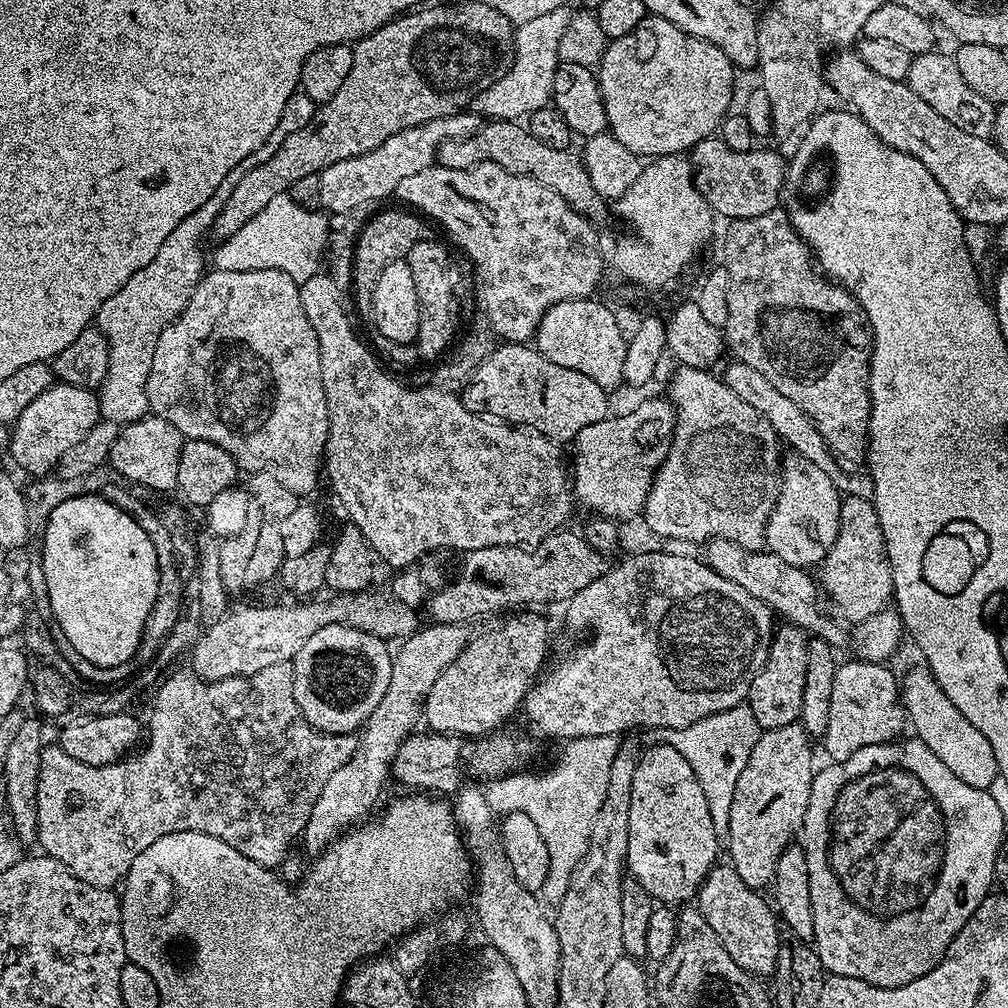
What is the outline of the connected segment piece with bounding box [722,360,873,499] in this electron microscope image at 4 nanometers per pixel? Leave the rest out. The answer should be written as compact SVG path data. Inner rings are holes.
M734 360L731 365L722 372L722 379L728 388L734 390L738 398L742 398L747 405L753 406L758 414L762 414L773 430L775 430L777 437L784 443L784 441L791 447L789 448L795 455L807 458L818 466L820 470L825 470L826 474L830 474L831 480L834 481L835 486L843 495L862 497L864 499L871 499L873 494L873 480L871 476L862 473L848 473L841 468L834 455L826 448L825 440L817 432L817 427L814 426L809 416L790 398L783 397L781 393L774 386L770 385L758 370L753 367L746 366L745 363Z

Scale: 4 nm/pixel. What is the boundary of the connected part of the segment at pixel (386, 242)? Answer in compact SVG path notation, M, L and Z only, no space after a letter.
M403 207L388 208L385 212L369 215L364 229L356 239L356 253L352 259L352 286L351 295L356 295L356 312L364 318L372 315L372 295L374 286L378 282L378 274L390 266L390 262L398 262L407 257L410 246L417 245L423 240L433 239L433 225L423 215Z

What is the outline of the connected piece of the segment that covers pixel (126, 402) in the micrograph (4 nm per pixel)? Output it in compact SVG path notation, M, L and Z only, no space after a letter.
M239 171L232 172L226 178L222 178L222 186L218 186L218 190L214 190L214 194L210 194L209 200L203 206L198 206L198 210L194 210L194 214L190 214L190 218L182 218L182 222L178 222L178 226L174 226L174 230L170 230L166 242L162 242L162 246L158 246L158 254L154 254L154 259L147 266L142 266L142 270L138 270L138 274L134 274L130 278L130 282L123 284L113 296L106 298L106 302L102 302L102 306L96 312L95 327L99 328L108 339L106 376L98 389L100 414L103 419L123 426L149 415L148 379L150 378L150 366L154 362L154 350L158 346L158 338L162 334L162 330L166 330L166 326L170 326L180 317L182 310L188 305L194 294L196 283L201 276L205 275L206 252L204 256L203 250L200 249L200 243L203 242L207 232L213 231L220 208L226 202L226 198L230 198L230 190L234 190L234 186L240 178Z

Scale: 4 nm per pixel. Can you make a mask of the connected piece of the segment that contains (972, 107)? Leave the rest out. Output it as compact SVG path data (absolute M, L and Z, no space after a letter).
M933 50L913 56L906 81L910 90L914 90L914 94L918 94L918 98L922 98L922 102L928 103L933 110L938 110L946 122L954 122L958 130L966 130L966 134L975 136L991 137L997 105L982 98L982 94L970 90L970 86L966 86L966 81L962 79L962 73L958 71L955 55L948 53L947 56L940 51Z

